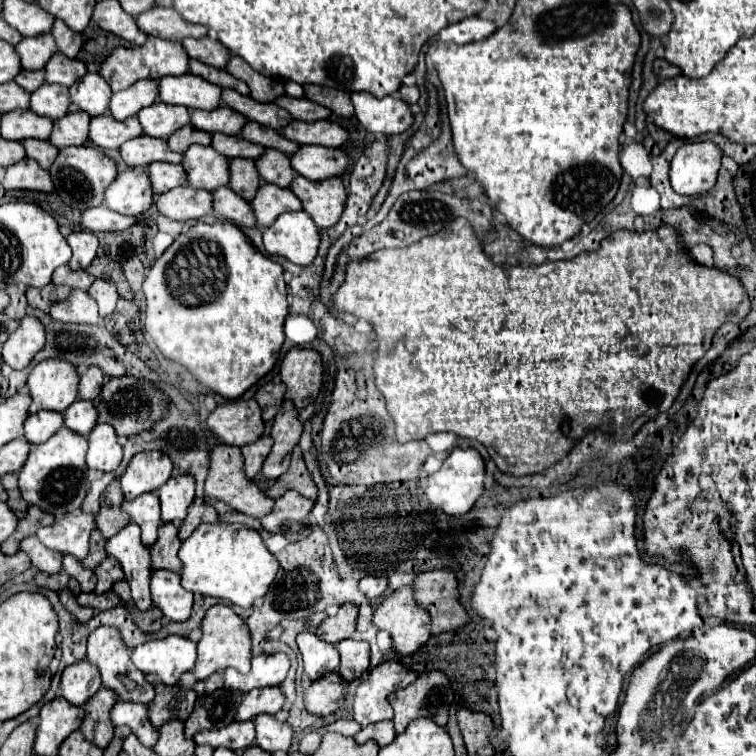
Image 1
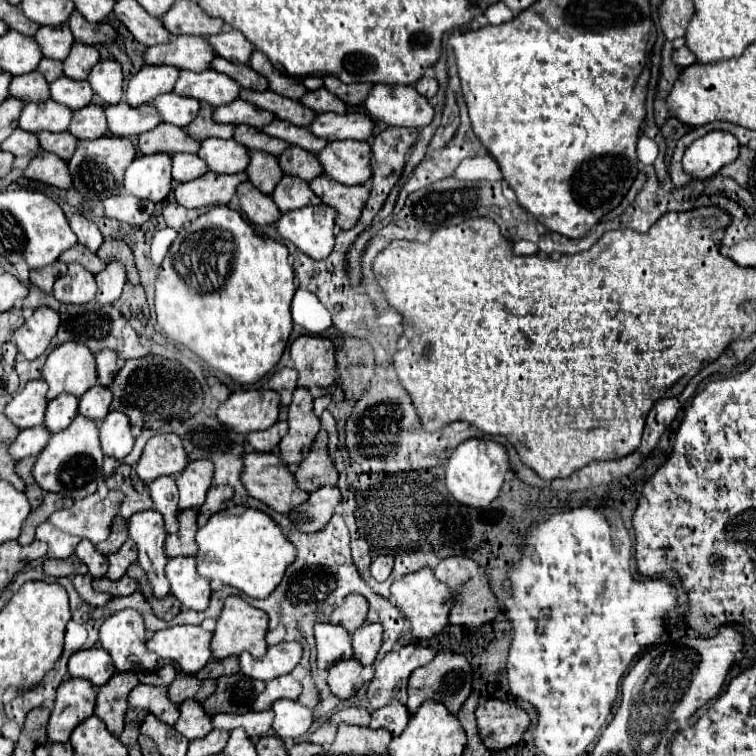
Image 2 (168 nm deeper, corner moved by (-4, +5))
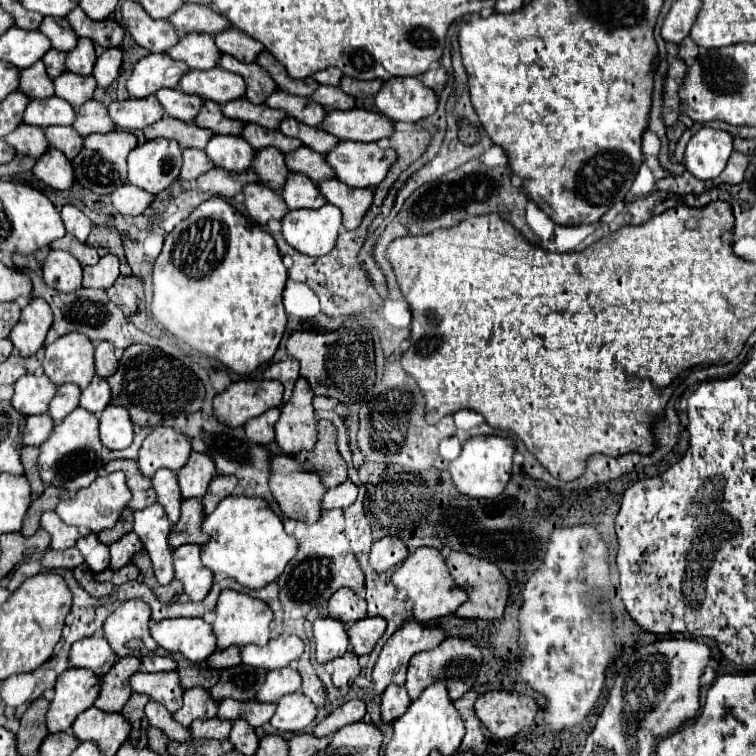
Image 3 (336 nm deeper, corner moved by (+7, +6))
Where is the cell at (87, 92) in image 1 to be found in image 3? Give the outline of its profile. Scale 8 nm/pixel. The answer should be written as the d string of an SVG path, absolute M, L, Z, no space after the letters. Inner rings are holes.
M108 48L94 66L94 78L98 82L98 86L108 88L120 74L120 66L122 66L122 58L124 58L124 50L120 48Z

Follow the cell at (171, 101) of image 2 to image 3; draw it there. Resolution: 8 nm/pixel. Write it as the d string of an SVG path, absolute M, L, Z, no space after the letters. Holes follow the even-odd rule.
M178 88L158 90L156 98L160 100L160 104L168 116L184 120L184 122L192 122L204 104L204 100L200 100L200 96L184 94Z

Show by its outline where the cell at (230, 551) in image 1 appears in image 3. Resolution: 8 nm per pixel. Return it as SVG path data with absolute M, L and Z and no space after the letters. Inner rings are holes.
M228 496L216 510L206 516L202 530L210 534L202 550L202 562L214 574L226 574L246 588L262 588L284 572L286 564L296 556L298 544L294 536L286 534L282 520L274 514L270 504L262 498Z

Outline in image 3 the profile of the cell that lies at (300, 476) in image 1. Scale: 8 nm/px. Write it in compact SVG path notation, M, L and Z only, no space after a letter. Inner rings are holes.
M328 420L318 422L318 442L312 452L308 452L308 462L316 466L316 472L322 476L328 488L336 488L348 478L348 464L338 452L336 444L336 426Z

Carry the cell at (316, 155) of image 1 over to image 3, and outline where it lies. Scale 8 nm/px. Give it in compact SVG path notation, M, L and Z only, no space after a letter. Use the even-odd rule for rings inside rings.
M348 140L340 142L330 154L326 154L328 164L336 170L336 178L354 188L372 188L380 184L380 180L384 180L384 176L388 174L388 168L394 166L396 158L398 158L396 150L390 146L384 148L378 142L348 142Z

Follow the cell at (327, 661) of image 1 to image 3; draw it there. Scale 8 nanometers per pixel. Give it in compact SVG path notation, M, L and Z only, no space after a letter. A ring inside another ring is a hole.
M318 618L314 622L314 640L316 640L316 660L320 664L334 660L348 650L346 626L340 620Z

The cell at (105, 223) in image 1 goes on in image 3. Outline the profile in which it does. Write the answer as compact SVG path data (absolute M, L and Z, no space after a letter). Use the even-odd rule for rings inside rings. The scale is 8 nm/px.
M124 184L112 194L112 202L116 210L120 214L130 214L130 216L142 214L154 200L156 200L156 194L144 192L142 188L136 188L132 184Z

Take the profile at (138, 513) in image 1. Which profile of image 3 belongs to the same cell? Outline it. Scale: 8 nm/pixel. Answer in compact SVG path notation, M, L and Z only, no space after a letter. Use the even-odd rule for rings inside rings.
M160 468L156 472L156 476L152 478L152 484L156 488L158 502L166 508L166 514L168 514L170 522L176 524L176 520L180 518L180 504L182 504L180 486L176 484L176 472Z

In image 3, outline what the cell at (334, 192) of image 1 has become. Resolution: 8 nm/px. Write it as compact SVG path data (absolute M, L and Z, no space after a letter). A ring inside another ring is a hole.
M336 178L324 180L318 186L320 186L320 192L326 196L326 200L342 210L342 216L344 216L342 224L348 230L356 230L360 226L364 214L372 206L374 190L372 188L352 188L352 186L342 184Z

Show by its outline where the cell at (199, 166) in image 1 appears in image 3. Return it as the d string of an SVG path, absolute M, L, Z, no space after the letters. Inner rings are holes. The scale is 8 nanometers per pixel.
M216 134L206 146L206 154L218 168L228 172L244 172L250 168L256 150L242 136Z

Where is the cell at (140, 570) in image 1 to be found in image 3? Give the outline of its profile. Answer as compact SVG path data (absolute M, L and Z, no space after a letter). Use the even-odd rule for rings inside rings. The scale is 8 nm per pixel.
M158 502L144 510L134 512L134 532L144 542L144 548L152 558L154 574L160 584L170 584L174 578L174 568L172 568L174 548L168 544L170 528L172 524L164 512L164 506Z

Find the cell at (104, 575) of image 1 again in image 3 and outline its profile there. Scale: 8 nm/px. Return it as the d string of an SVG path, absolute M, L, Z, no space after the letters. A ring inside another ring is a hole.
M130 532L126 536L122 536L118 542L114 542L110 546L110 554L112 554L112 560L110 560L110 568L112 570L120 570L122 566L126 566L134 554L138 554L142 550L142 544L140 544L140 538L136 536L136 532Z

